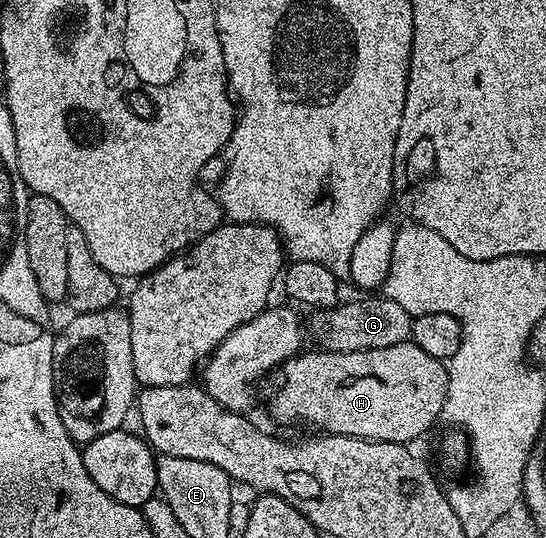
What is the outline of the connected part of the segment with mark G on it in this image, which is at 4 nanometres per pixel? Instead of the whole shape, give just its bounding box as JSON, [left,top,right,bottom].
[311,296,411,352]

